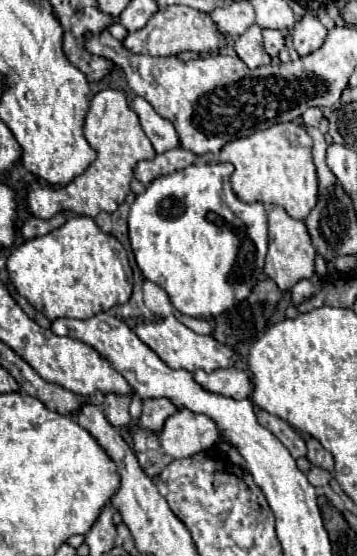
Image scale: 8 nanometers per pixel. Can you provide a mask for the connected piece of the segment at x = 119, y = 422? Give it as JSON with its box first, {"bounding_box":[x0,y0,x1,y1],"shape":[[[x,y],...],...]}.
{"bounding_box":[102,394,130,428],"shape":[[[106,394],[102,412],[108,418],[108,422],[116,428],[126,428],[130,424],[130,414],[128,414],[128,404],[130,396],[118,396],[118,394]]]}

